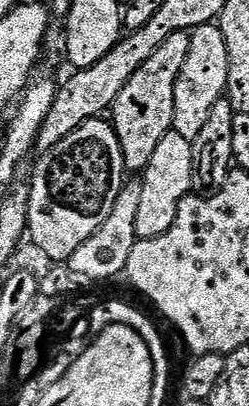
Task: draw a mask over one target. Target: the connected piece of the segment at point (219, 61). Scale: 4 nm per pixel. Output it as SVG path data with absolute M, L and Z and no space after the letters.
M218 24L199 26L190 31L190 35L189 56L185 56L185 64L173 88L173 128L185 136L185 140L192 142L201 133L205 120L209 120L213 104L217 104L217 100L227 93L229 48Z

